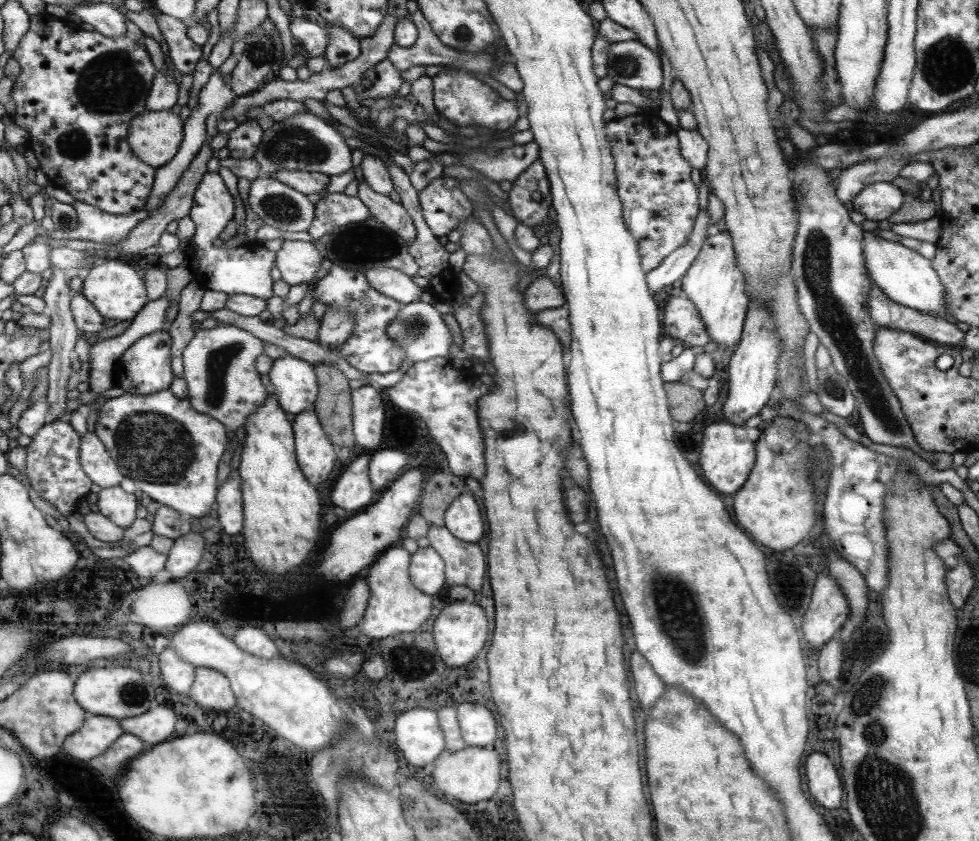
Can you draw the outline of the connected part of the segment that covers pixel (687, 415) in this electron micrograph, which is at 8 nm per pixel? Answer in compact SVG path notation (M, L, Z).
M680 381L667 382L670 412L678 422L690 422L705 408L705 395L700 389L692 388Z

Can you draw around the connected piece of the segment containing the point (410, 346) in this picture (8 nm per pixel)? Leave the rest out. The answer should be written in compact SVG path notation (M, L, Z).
M416 301L402 305L396 318L390 320L388 326L389 338L396 345L404 347L407 364L424 362L436 357L448 357L448 350L452 346L452 334L442 320L440 312L430 306L430 303Z

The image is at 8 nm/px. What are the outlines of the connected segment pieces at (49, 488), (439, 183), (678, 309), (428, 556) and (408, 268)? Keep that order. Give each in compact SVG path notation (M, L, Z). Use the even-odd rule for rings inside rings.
M58 420L52 424L48 423L40 432L33 437L33 442L27 447L27 472L26 484L34 489L39 496L46 499L61 512L65 517L78 511L78 502L87 498L94 488L94 480L84 469L82 462L83 436L76 430L72 422Z
M443 174L418 193L423 218L437 236L448 236L476 213L458 181Z
M686 295L672 297L666 307L666 337L685 347L702 349L711 340L698 308Z
M418 548L412 555L411 576L413 584L430 596L444 586L444 558L434 548Z
M371 215L364 222L347 224L332 230L330 241L326 244L326 258L333 265L342 266L352 272L365 274L372 268L396 268L407 276L418 275L419 265L409 253L409 245L390 228L377 222Z

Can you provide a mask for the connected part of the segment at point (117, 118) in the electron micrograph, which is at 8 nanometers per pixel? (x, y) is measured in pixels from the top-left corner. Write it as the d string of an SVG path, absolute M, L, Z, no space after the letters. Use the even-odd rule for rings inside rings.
M46 13L32 17L32 28L30 32L21 40L18 50L14 57L22 63L22 76L15 81L12 91L12 98L16 102L16 115L13 121L19 126L26 129L31 138L28 140L28 146L36 154L40 162L41 170L48 176L50 183L63 188L80 202L86 202L97 206L101 210L109 214L133 214L143 210L148 203L150 192L153 191L153 184L156 182L156 170L152 165L146 164L134 152L129 142L130 130L132 128L134 114L138 114L138 96L142 94L142 100L146 100L144 94L150 92L152 80L156 78L156 68L150 60L150 56L146 54L146 50L139 44L132 42L132 36L124 34L120 38L112 38L104 36L102 32L86 31L82 26L78 26L74 22L67 19L59 19L58 17L48 16Z

